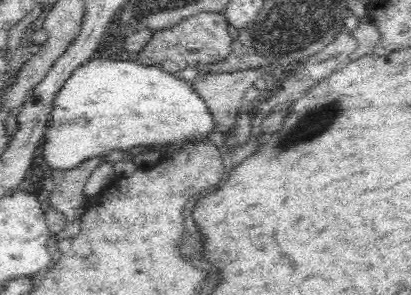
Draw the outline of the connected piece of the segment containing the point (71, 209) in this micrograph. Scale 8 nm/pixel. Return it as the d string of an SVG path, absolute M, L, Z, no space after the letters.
M93 157L82 161L73 169L56 169L52 171L50 196L51 208L63 213L66 225L55 237L57 240L76 236L81 229L83 214L87 211L91 199L85 197L83 190L89 176L103 161L103 157Z

